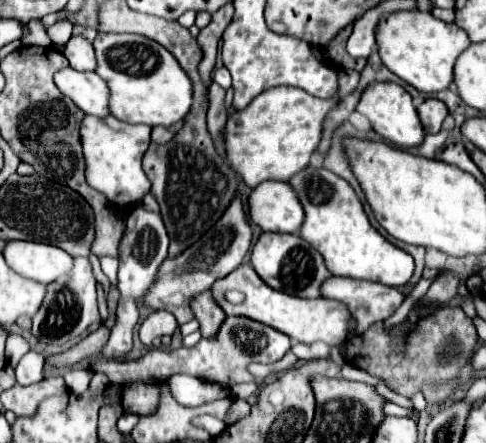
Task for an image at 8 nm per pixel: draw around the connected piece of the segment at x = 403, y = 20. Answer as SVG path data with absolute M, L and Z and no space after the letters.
M395 11L379 17L377 51L383 65L417 91L435 93L453 83L453 65L469 47L469 37L455 23L443 23L425 11Z

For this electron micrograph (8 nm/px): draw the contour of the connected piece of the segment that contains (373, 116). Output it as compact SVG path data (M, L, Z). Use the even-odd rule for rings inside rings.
M371 83L361 95L357 111L369 119L371 127L385 141L389 141L389 143L393 143L397 147L403 147L403 149L415 147L425 137L425 131L423 131L423 125L421 125L421 121L417 117L415 107L413 107L411 95L397 83Z

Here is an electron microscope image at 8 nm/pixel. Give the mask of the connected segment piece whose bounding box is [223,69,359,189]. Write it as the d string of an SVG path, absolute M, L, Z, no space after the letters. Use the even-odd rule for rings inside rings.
M339 69L339 93L333 99L315 99L297 87L271 87L255 97L247 109L235 111L227 119L223 131L225 153L233 171L237 171L251 189L267 179L289 181L309 165L309 157L321 139L325 115L341 95L347 95L357 87L357 81L357 71Z

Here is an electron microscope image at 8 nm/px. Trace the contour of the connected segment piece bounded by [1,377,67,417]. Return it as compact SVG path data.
M45 377L43 381L23 387L23 385L13 385L11 389L1 393L1 403L5 409L13 411L15 415L33 415L39 407L39 403L47 395L55 395L65 391L67 385L63 377Z

